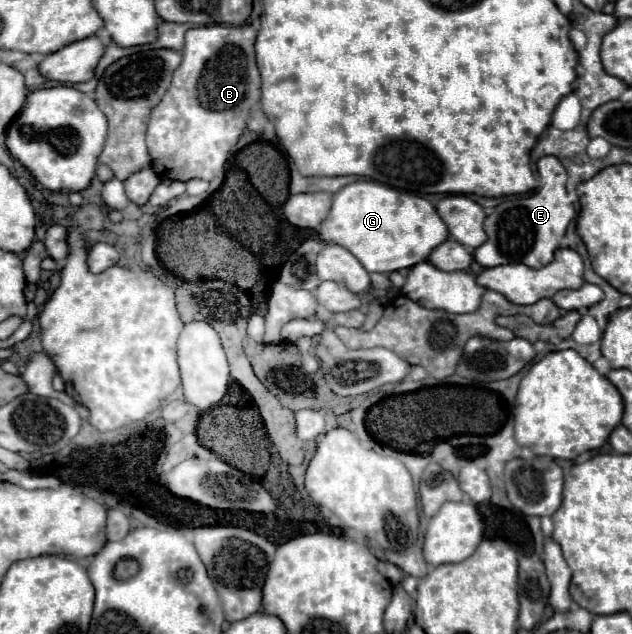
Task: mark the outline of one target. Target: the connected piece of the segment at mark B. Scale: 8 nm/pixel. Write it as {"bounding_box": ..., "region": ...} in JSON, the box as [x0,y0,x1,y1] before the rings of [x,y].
{"bounding_box":[147,24,261,182],"region":[[[251,24],[245,26],[197,26],[187,30],[183,46],[183,62],[173,72],[171,86],[161,102],[153,108],[147,128],[147,148],[151,154],[151,168],[159,178],[187,182],[191,178],[213,180],[223,172],[229,152],[233,152],[239,136],[245,130],[249,110],[259,102],[261,78],[255,64],[255,36],[257,30]]]}

